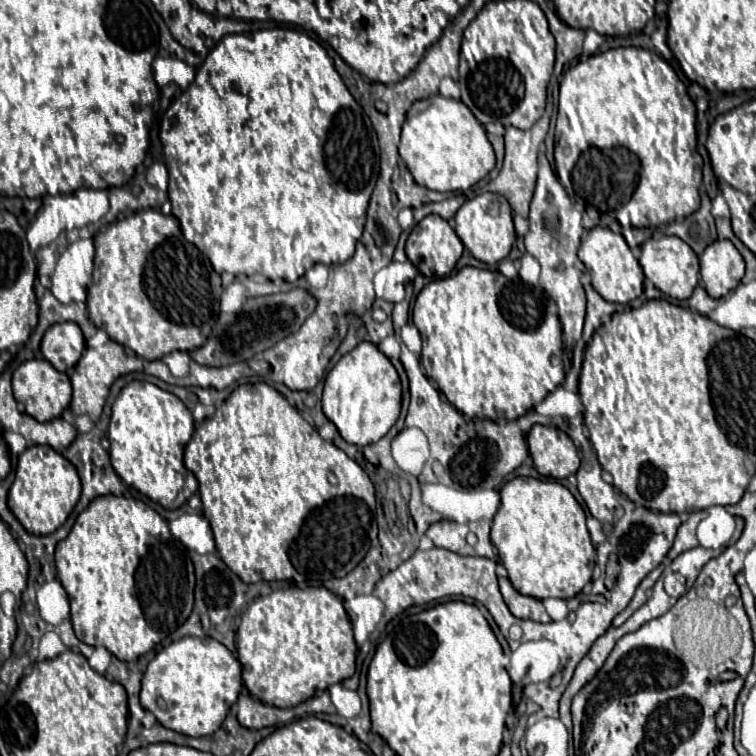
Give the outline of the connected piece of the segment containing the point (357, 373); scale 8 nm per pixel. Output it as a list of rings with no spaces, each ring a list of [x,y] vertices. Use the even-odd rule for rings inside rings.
[[[371,342],[347,352],[327,374],[323,388],[323,414],[337,426],[343,440],[355,446],[379,442],[401,412],[401,382],[389,358]]]

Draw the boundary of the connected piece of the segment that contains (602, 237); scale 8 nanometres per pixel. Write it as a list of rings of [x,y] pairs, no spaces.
[[[593,228],[587,232],[587,238],[581,242],[579,258],[585,264],[585,268],[591,274],[593,288],[607,300],[607,302],[619,302],[627,304],[641,296],[643,292],[643,270],[637,262],[637,258],[631,254],[625,238],[621,234],[611,232],[609,228]]]

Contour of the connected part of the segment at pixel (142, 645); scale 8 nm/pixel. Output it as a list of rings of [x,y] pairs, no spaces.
[[[97,496],[91,506],[79,514],[73,530],[69,532],[69,536],[65,540],[61,540],[55,548],[55,564],[57,564],[57,578],[61,580],[63,588],[67,590],[69,602],[71,602],[71,622],[73,622],[73,630],[77,634],[77,638],[89,646],[103,646],[107,648],[115,658],[119,658],[121,662],[133,662],[139,656],[147,654],[149,650],[153,650],[163,638],[169,636],[169,628],[175,628],[179,624],[183,624],[193,608],[193,588],[195,588],[195,574],[193,574],[193,564],[191,558],[187,554],[187,548],[175,540],[169,532],[167,520],[163,520],[153,508],[149,508],[145,502],[135,500],[135,498],[123,498],[123,496]]]

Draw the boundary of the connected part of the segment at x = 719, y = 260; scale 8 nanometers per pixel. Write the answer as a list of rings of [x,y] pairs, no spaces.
[[[717,240],[701,254],[701,282],[711,298],[723,298],[741,284],[745,262],[729,240]]]

